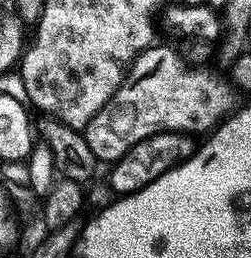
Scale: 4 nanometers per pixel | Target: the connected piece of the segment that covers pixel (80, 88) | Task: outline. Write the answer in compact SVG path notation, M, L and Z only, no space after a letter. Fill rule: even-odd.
M94 55L94 69L28 69L26 62L21 60L18 65L18 75L24 80L25 94L23 93L23 96L27 98L30 105L30 100L32 100L31 108L33 110L35 110L34 108L41 109L49 118L63 121L72 129L83 131L88 125L88 121L94 119L94 115L98 115L98 111L102 111L102 107L120 86L128 66L120 55Z

